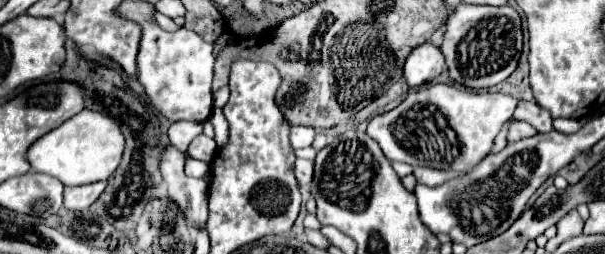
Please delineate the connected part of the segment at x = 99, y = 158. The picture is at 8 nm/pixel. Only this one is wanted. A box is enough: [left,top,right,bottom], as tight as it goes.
[27,109,125,185]

